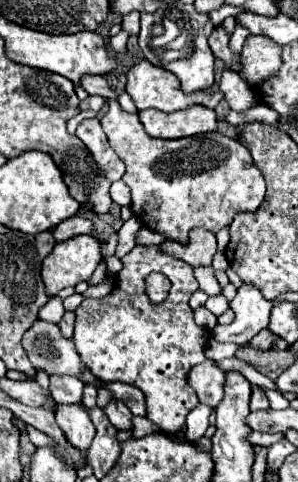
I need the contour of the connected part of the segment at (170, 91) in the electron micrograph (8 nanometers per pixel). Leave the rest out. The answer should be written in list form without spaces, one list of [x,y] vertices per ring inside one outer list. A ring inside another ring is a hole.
[[[141,61],[129,71],[129,75],[127,75],[127,93],[131,95],[131,99],[133,99],[133,103],[135,103],[135,107],[139,111],[157,109],[157,111],[163,111],[163,113],[181,111],[181,109],[191,107],[191,105],[205,105],[209,109],[215,109],[217,103],[223,99],[223,93],[213,93],[213,91],[183,93],[181,91],[181,83],[179,83],[179,79],[173,73],[169,73],[167,69],[155,67],[149,61]]]

